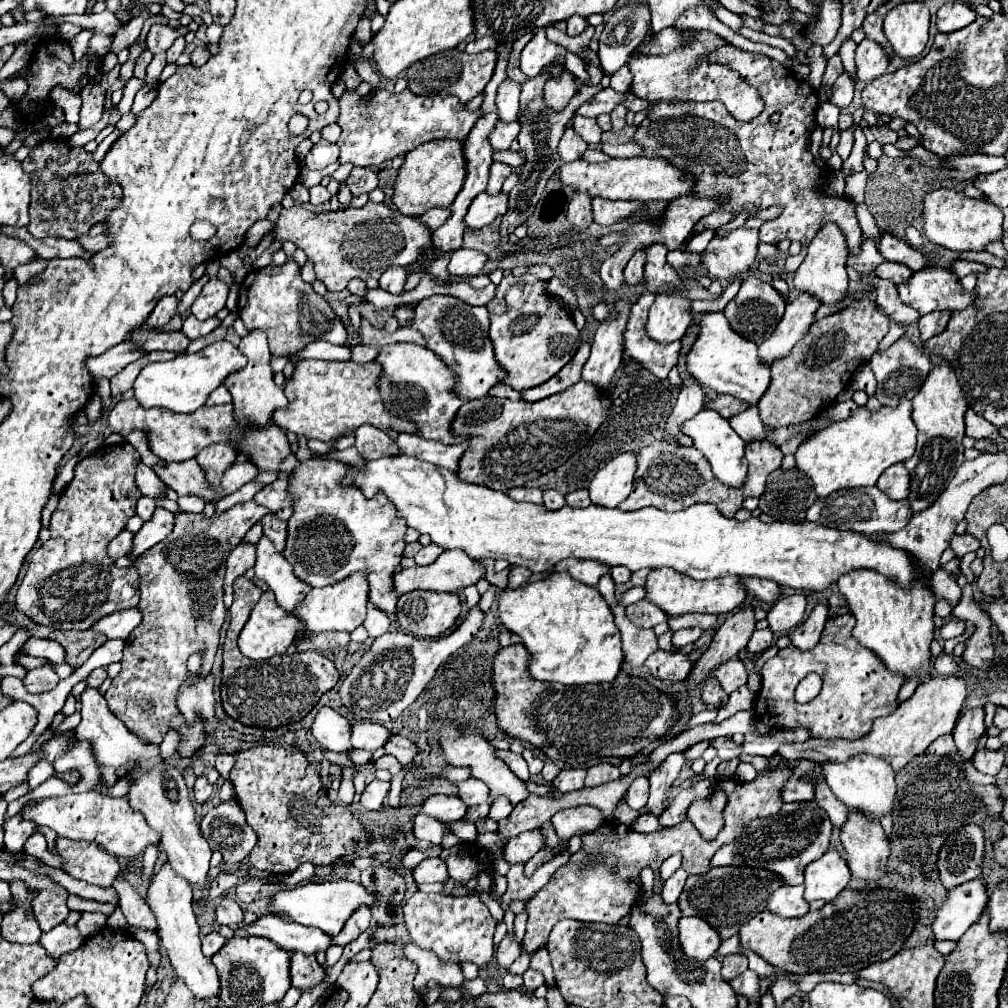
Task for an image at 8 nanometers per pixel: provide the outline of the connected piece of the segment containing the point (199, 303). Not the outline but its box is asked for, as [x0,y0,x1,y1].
[192,261,228,321]

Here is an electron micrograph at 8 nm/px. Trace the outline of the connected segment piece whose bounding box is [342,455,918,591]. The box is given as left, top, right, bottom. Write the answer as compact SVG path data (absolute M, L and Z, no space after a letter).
M398 455L398 457L380 457L374 461L366 461L364 467L348 467L348 473L342 479L342 487L358 487L366 499L384 493L388 501L396 507L398 517L406 521L408 527L418 533L426 533L432 537L432 543L444 549L464 549L470 557L476 559L506 559L512 565L524 565L532 573L552 571L554 565L562 559L594 559L604 561L606 565L622 565L630 571L638 571L642 567L672 567L678 573L686 573L694 579L716 579L724 575L738 577L764 577L772 579L782 587L792 589L808 589L808 591L826 591L836 577L854 571L854 569L876 569L888 579L910 585L918 577L918 569L912 563L912 557L906 557L904 551L892 549L878 539L860 533L846 533L838 529L824 527L820 523L762 523L756 517L740 523L736 519L726 519L716 505L692 505L688 509L676 513L664 513L660 509L644 507L640 511L620 511L590 505L586 509L562 507L558 511L550 511L544 505L534 503L516 503L502 491L492 491L482 485L466 483L458 479L456 473L444 467L436 467L432 463L420 461L416 457Z

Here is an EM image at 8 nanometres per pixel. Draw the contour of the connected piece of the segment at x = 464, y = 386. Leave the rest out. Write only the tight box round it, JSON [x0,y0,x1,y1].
[410,295,506,397]

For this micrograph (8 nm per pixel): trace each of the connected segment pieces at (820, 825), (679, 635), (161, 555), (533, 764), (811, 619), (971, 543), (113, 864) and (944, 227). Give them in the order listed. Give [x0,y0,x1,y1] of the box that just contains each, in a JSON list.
[[712,801,832,885],[672,629,702,647],[104,501,270,757],[524,751,544,775],[790,605,828,651],[950,533,980,557],[54,837,120,887],[922,187,1004,251]]

